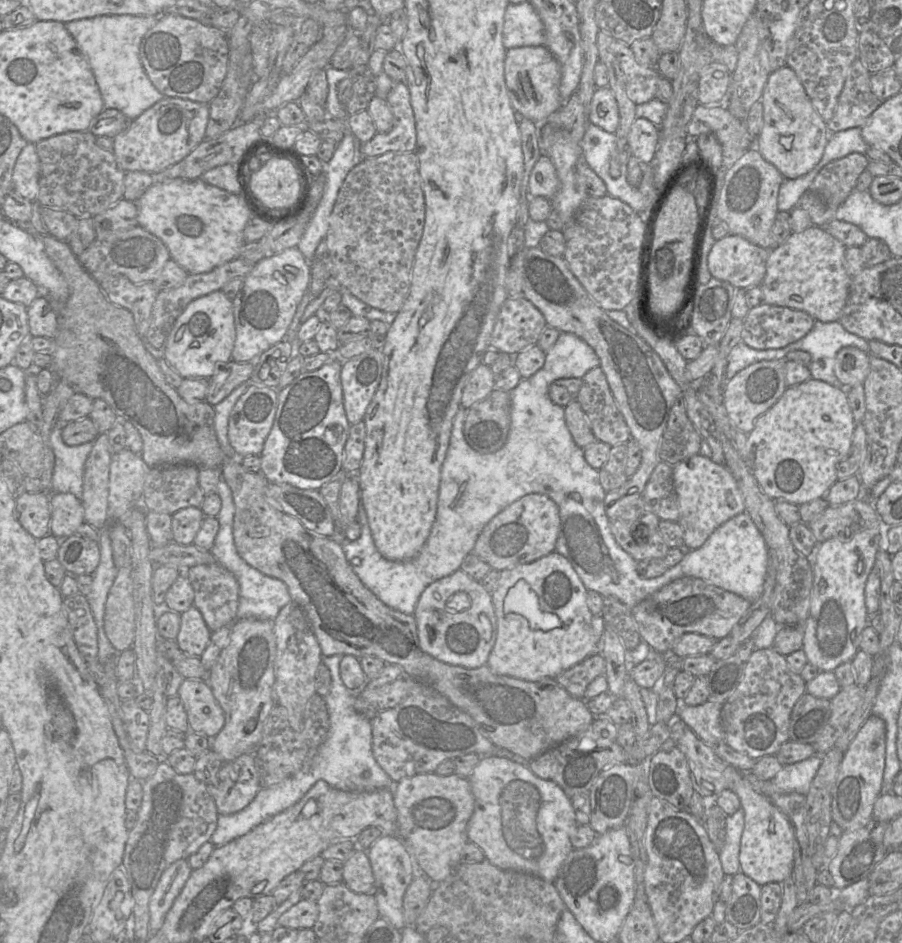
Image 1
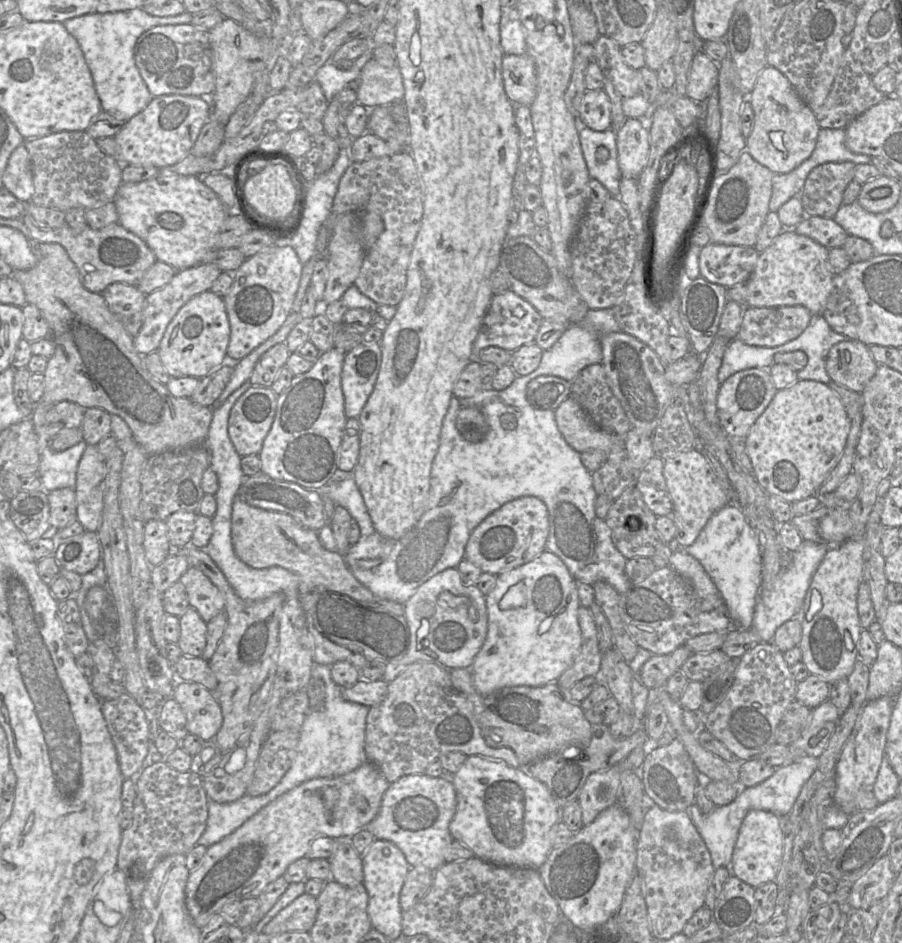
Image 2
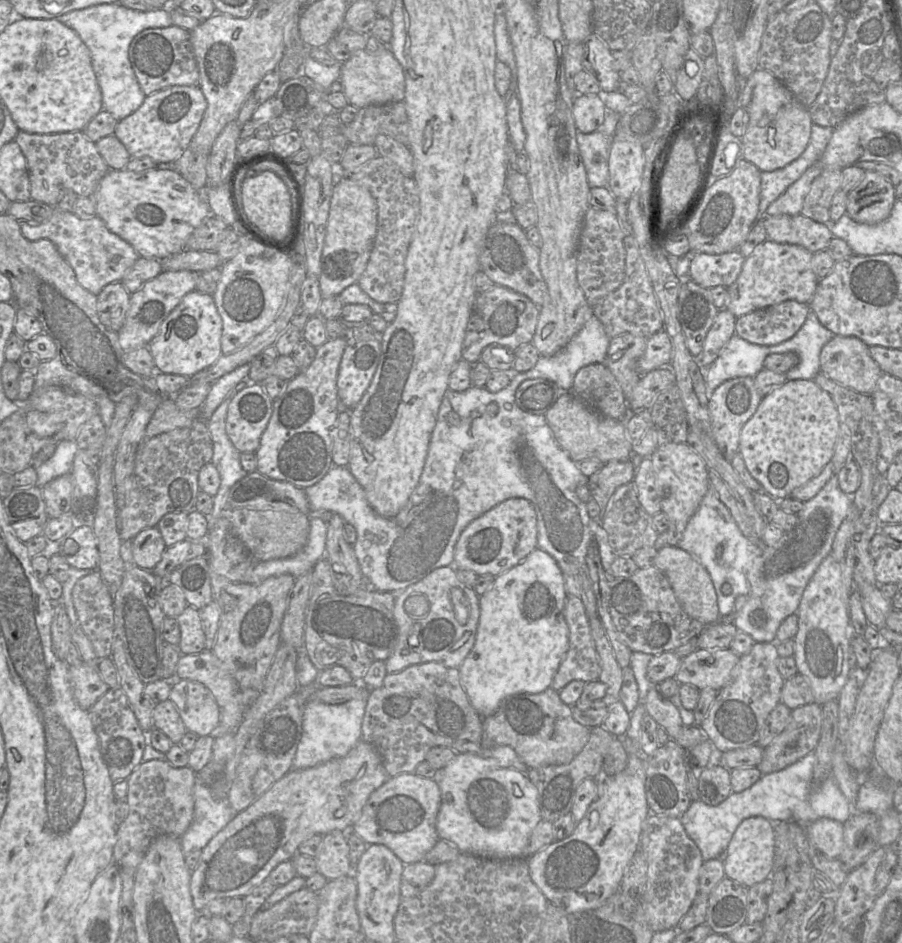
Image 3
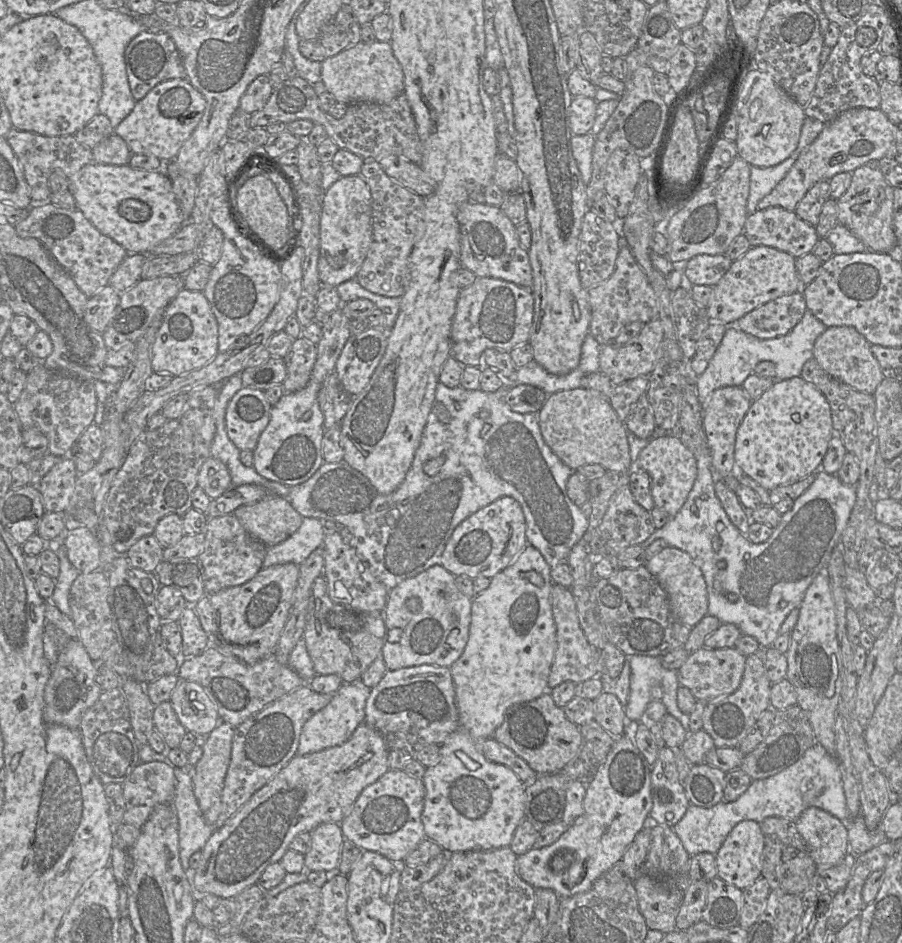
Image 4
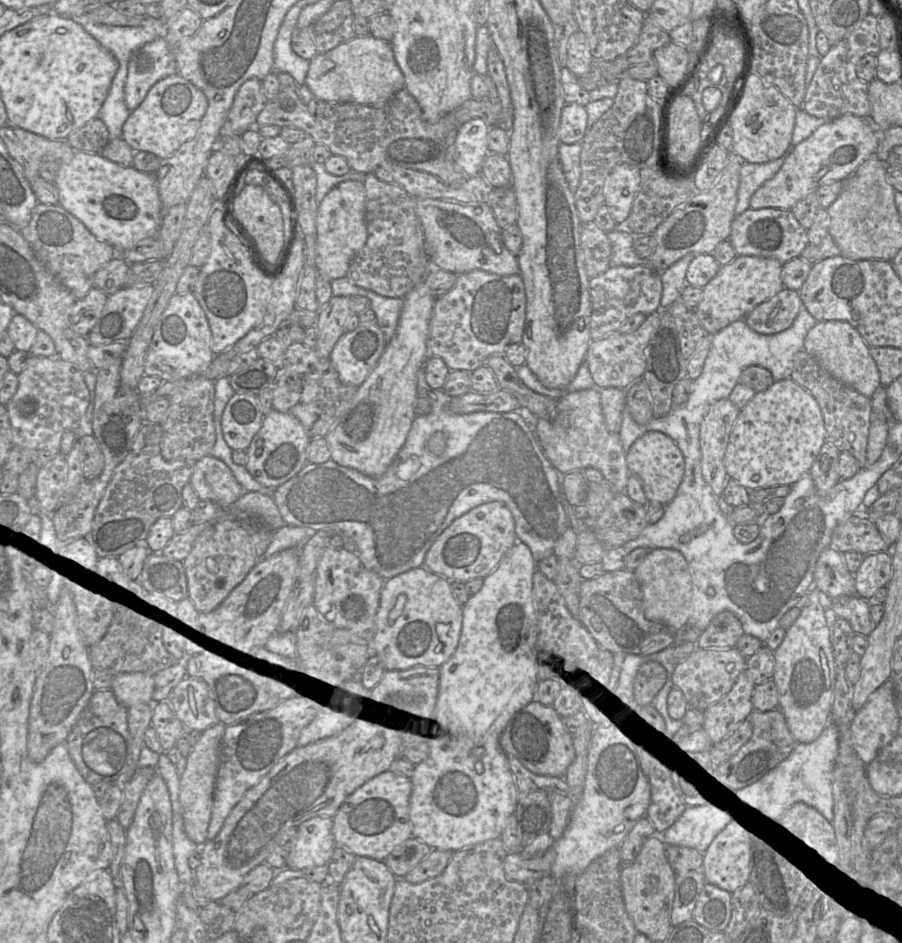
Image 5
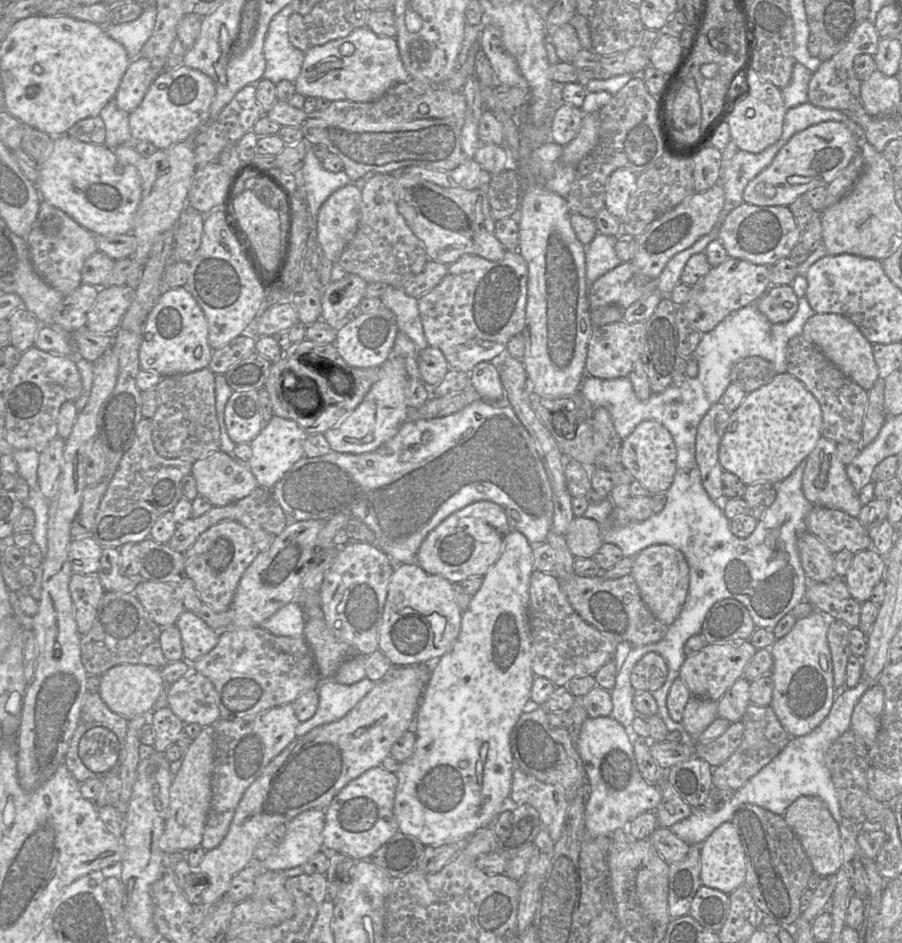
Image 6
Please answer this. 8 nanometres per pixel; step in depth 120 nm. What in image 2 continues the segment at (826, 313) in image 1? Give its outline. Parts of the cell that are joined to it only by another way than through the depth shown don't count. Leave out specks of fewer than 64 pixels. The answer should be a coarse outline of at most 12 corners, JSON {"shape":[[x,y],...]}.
{"shape":[[785,229],[759,254],[747,306],[821,314],[829,248]]}

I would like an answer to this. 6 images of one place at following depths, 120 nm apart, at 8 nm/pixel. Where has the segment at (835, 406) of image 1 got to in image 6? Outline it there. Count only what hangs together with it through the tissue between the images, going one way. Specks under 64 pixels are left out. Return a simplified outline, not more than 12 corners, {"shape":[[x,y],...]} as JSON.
{"shape":[[793,375],[747,393],[719,446],[747,486],[778,485],[822,437]]}

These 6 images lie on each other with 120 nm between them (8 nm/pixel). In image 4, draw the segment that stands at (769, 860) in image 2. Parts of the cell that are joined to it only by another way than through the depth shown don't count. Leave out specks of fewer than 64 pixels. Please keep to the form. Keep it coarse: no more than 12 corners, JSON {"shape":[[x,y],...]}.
{"shape":[[739,822],[715,853],[717,877],[744,890],[762,873],[758,822]]}

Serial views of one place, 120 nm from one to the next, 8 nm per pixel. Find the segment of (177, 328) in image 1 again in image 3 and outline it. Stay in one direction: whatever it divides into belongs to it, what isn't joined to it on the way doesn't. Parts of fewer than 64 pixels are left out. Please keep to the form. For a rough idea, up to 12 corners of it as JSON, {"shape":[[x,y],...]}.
{"shape":[[192,291],[148,344],[156,371],[190,378],[221,355],[213,296]]}

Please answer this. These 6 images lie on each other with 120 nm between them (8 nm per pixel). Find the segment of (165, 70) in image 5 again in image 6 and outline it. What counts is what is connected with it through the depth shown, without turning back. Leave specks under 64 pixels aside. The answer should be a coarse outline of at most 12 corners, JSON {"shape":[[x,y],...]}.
{"shape":[[149,59],[132,60],[115,94],[133,112],[159,74]]}

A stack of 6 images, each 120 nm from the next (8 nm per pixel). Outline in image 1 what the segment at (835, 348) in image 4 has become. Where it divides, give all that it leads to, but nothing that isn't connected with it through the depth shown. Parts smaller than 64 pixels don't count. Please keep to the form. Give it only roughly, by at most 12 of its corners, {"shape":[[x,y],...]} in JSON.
{"shape":[[841,348],[834,373],[847,387],[863,384],[870,353]]}

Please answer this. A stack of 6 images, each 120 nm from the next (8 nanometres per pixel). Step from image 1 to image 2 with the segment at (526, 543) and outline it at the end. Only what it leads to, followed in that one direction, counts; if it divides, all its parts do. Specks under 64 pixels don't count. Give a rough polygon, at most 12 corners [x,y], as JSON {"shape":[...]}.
{"shape":[[545,503],[503,504],[471,533],[465,558],[499,575],[546,550]]}

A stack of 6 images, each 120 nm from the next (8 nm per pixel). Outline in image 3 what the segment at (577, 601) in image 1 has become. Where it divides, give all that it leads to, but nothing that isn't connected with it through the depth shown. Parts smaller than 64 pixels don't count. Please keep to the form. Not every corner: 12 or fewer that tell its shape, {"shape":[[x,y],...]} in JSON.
{"shape":[[539,547],[480,596],[458,669],[482,718],[551,686],[567,593]]}

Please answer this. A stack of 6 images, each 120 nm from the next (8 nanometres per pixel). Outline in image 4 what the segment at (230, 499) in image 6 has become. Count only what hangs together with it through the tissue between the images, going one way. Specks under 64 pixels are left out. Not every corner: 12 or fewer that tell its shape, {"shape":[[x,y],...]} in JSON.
{"shape":[[209,457],[200,467],[197,485],[210,499],[231,487],[227,466]]}

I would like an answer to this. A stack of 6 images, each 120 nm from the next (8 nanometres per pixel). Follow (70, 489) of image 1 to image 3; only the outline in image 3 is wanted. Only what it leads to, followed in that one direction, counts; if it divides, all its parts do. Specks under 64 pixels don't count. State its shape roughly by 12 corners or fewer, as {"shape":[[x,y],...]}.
{"shape":[[61,440],[52,457],[36,466],[37,485],[43,487],[72,470],[79,447]]}

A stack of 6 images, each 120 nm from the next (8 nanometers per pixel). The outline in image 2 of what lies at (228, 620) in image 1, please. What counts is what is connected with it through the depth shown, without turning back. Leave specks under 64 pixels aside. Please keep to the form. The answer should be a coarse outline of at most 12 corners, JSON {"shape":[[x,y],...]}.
{"shape":[[198,568],[179,579],[205,622],[224,612],[219,589]]}

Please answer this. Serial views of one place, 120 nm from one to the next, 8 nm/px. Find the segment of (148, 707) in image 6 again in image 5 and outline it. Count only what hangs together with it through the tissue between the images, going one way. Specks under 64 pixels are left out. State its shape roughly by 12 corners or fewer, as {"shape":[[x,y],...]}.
{"shape":[[119,673],[110,689],[126,708],[154,703],[154,676]]}

